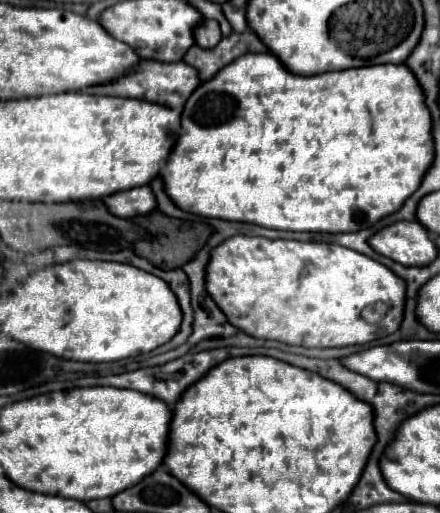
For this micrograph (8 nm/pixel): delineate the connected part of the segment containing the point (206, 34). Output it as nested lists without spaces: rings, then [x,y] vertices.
[[[203,18],[203,20],[195,26],[193,36],[195,36],[195,44],[199,44],[201,48],[213,48],[213,46],[221,40],[219,22]]]

